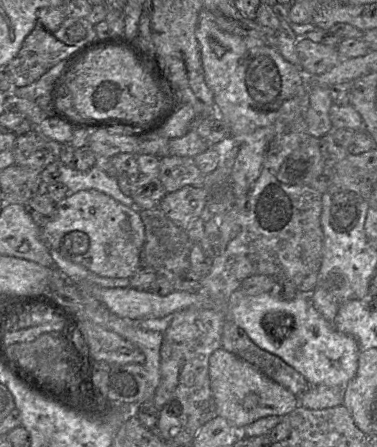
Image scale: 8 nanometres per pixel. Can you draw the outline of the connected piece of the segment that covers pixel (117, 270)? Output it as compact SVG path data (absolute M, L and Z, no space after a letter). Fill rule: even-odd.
M94 189L71 193L55 206L54 218L41 228L50 251L59 252L63 258L101 277L129 279L134 274L145 242L137 207L133 210Z

